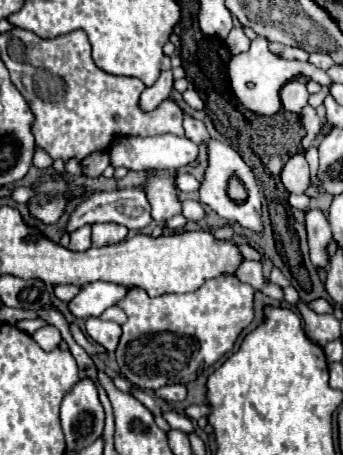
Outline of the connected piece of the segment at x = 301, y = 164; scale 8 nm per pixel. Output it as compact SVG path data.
M294 154L288 158L288 164L284 166L284 172L282 172L282 182L286 190L292 194L306 192L306 188L310 186L310 172L308 172L308 162L304 154Z

